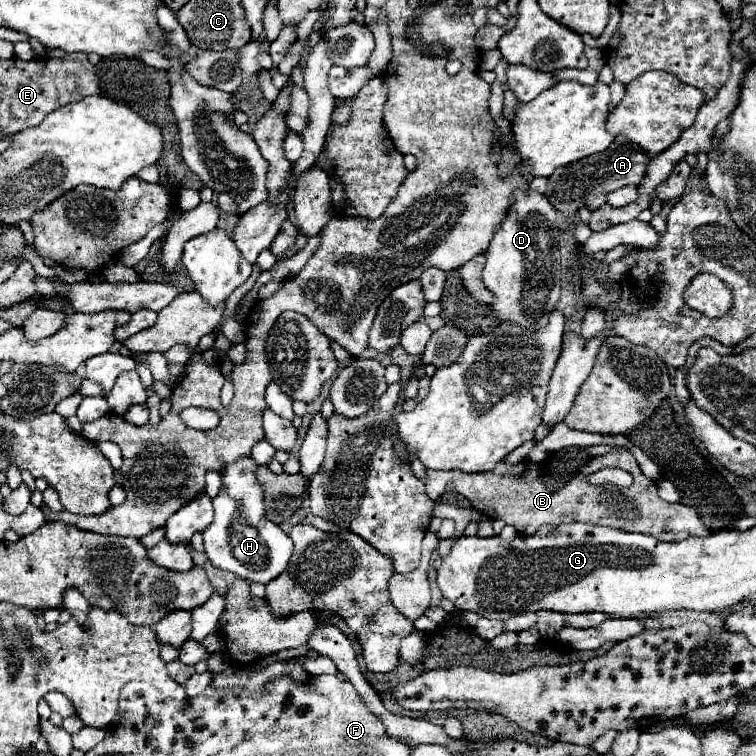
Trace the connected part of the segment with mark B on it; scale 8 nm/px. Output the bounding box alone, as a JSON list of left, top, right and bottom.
[426,448,710,542]

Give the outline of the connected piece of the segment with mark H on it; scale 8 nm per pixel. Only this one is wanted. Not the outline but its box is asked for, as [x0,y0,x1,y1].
[202,456,294,584]

